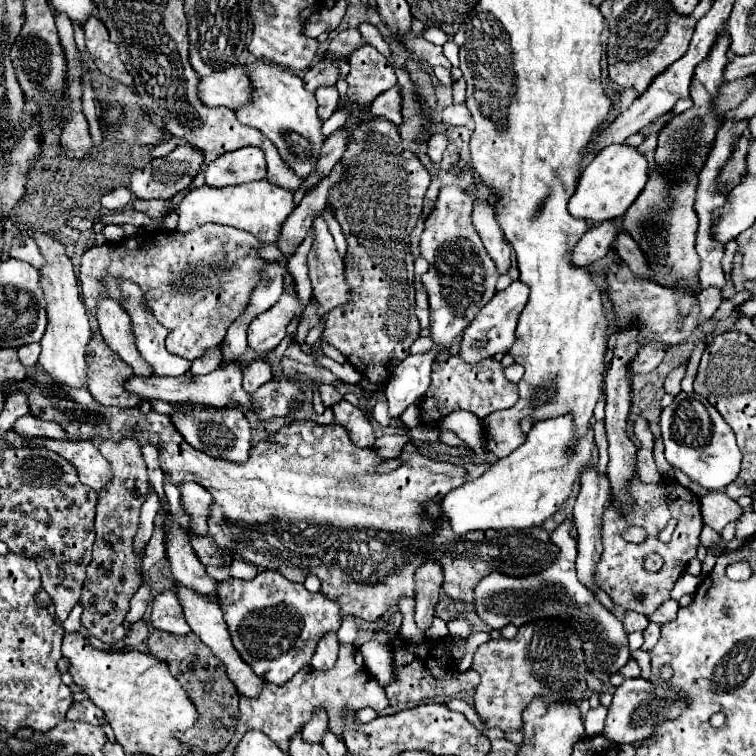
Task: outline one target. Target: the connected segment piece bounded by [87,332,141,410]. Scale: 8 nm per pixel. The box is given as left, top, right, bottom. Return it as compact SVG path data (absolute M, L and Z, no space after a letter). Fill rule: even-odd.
M93 332L91 346L87 348L89 362L89 392L103 406L115 406L121 410L137 408L141 398L123 392L123 380L133 374L133 368L125 364L103 340L99 332Z

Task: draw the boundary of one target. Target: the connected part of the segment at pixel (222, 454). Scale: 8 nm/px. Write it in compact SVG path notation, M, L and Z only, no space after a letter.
M185 406L183 410L177 410L171 416L175 428L181 432L181 436L199 452L205 452L211 458L221 458L229 462L243 464L249 458L251 450L251 428L245 418L245 414L239 408L233 410L205 410L205 408L191 408Z

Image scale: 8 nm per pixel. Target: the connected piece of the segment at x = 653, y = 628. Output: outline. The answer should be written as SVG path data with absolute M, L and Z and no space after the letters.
M651 622L649 626L647 626L647 630L643 632L643 636L645 636L645 642L643 642L643 650L651 650L657 642L659 642L659 636L661 636L661 624L655 624L655 622Z

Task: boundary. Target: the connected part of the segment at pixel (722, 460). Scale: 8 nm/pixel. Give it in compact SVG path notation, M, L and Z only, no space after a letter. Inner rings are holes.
M695 392L677 394L673 404L663 408L659 426L663 432L667 462L699 486L707 490L723 490L737 478L741 470L741 452L735 444L735 434L707 398Z

